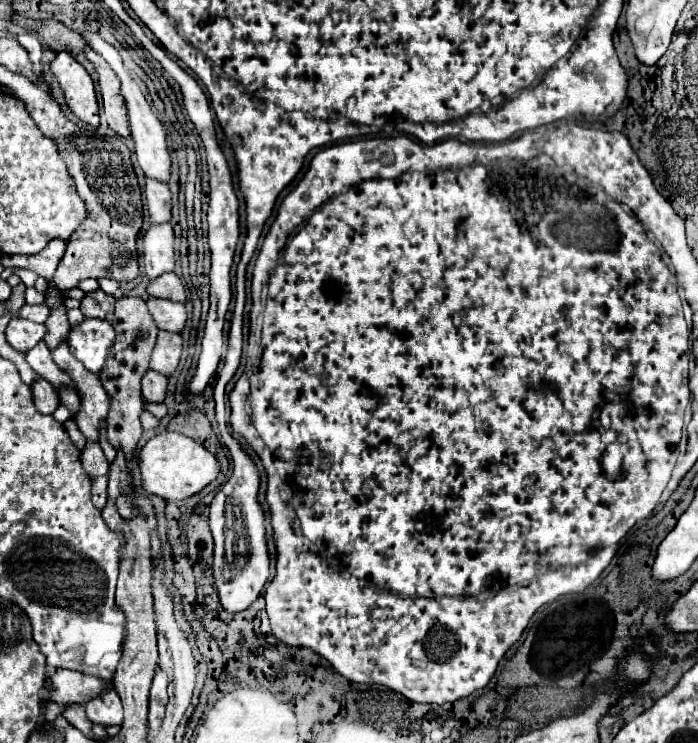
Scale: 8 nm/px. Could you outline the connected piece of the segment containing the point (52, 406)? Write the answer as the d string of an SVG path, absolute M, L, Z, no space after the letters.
M38 378L32 384L32 394L34 394L34 402L36 402L36 410L40 414L52 414L56 410L56 406L60 404L58 392L52 384L48 384L44 378Z

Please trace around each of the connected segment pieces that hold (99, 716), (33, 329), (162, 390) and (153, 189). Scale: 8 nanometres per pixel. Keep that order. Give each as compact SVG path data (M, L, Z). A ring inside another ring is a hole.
M116 690L104 692L102 696L90 700L84 708L86 708L86 716L94 724L102 724L102 726L114 726L114 724L118 724L120 726L124 722L122 702L120 702Z
M12 318L6 328L6 338L18 352L24 354L26 350L30 350L32 346L38 344L38 340L44 336L44 332L46 332L46 328L42 324L22 320L22 318Z
M148 370L146 376L142 378L142 396L146 402L154 402L154 404L162 404L168 392L168 378Z
M146 178L146 200L148 200L148 212L150 220L154 224L170 222L172 218L172 196L164 182L156 182L152 178Z

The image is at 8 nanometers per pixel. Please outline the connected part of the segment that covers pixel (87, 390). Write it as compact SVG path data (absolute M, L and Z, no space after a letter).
M62 340L56 350L52 350L52 358L58 364L60 370L72 376L80 390L80 412L76 414L76 424L84 438L98 442L100 440L100 426L102 420L106 420L108 410L110 410L110 398L106 390L102 388L100 380L96 374L84 370L76 358L72 358L68 350L68 342Z

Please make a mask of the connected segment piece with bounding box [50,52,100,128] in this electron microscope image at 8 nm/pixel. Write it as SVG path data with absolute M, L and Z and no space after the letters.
M58 52L54 62L50 64L52 74L58 78L62 92L66 94L66 102L70 110L84 122L98 128L98 100L90 74L84 66L72 58L68 52Z

